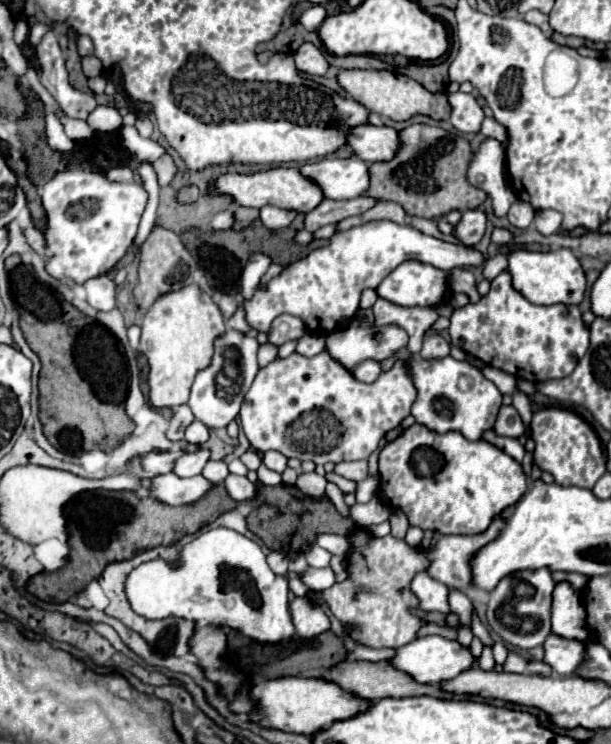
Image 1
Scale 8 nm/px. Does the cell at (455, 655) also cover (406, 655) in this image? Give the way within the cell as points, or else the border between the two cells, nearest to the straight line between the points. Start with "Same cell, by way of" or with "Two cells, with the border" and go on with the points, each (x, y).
Same cell, by way of (430, 663)

